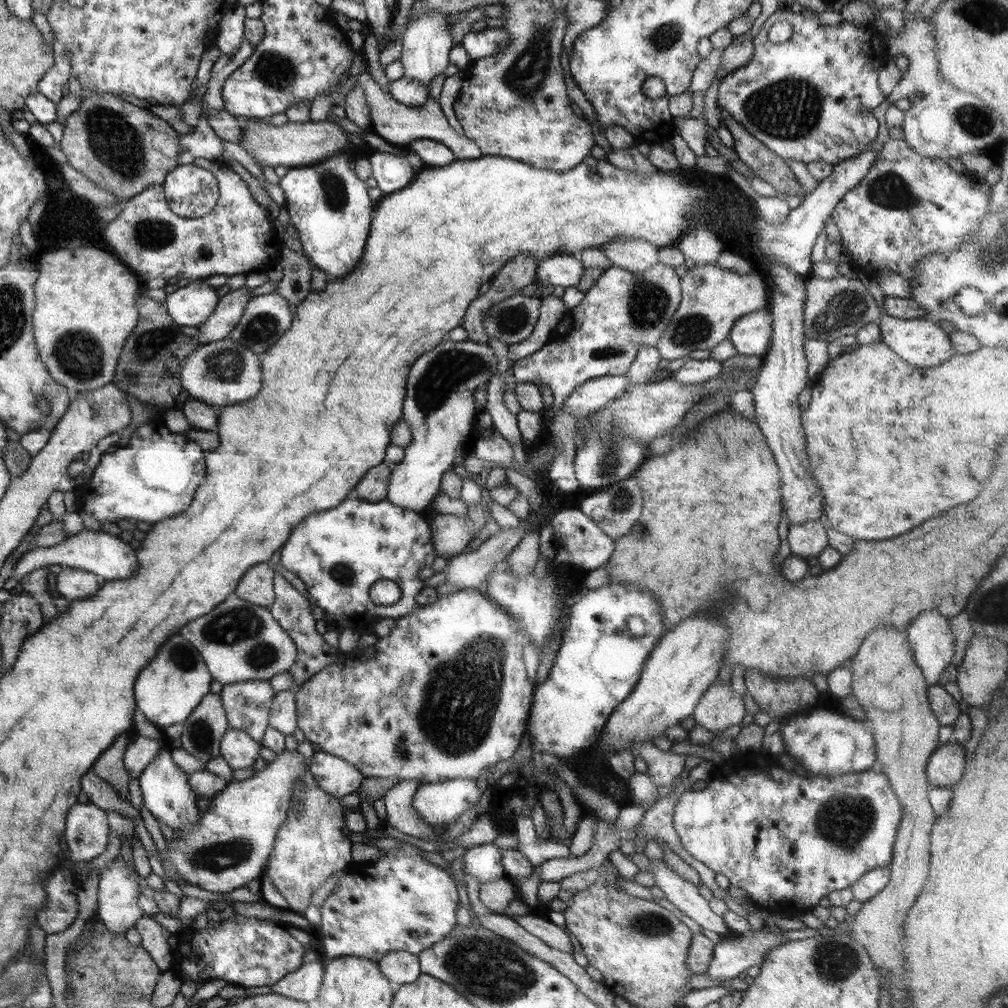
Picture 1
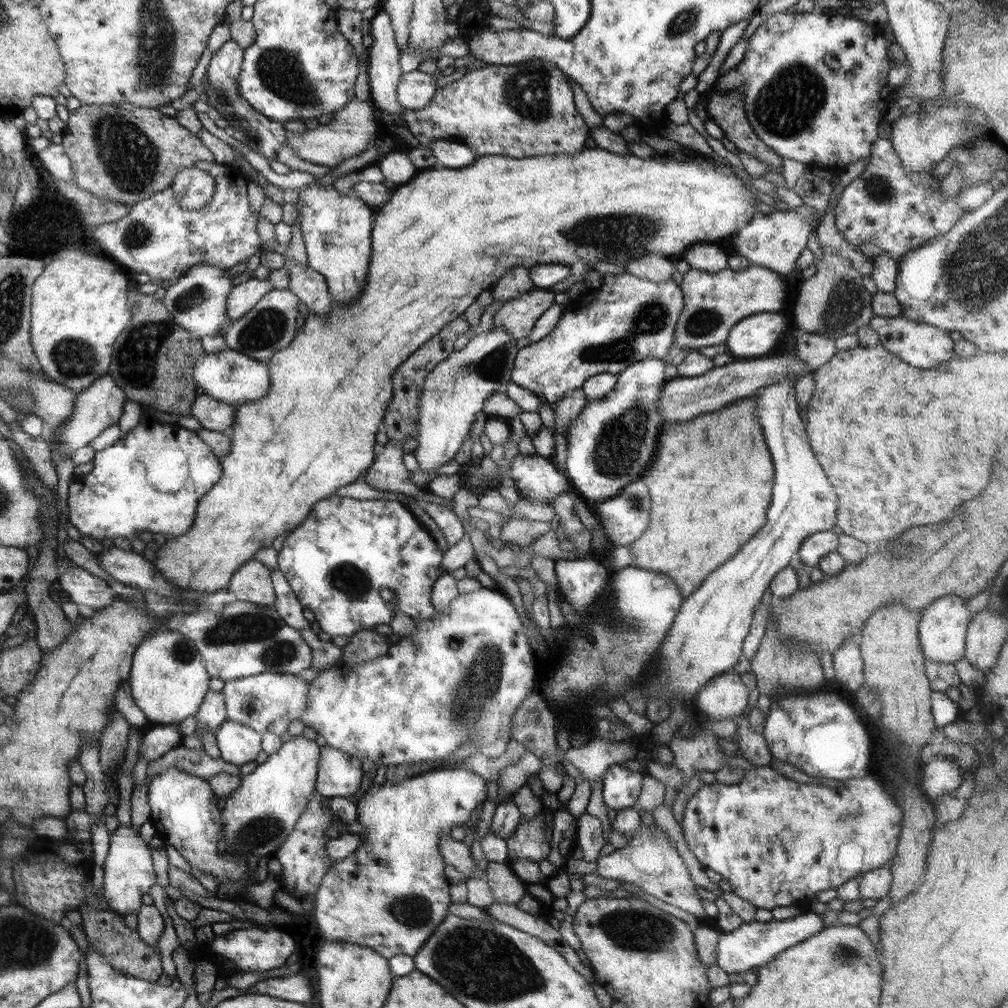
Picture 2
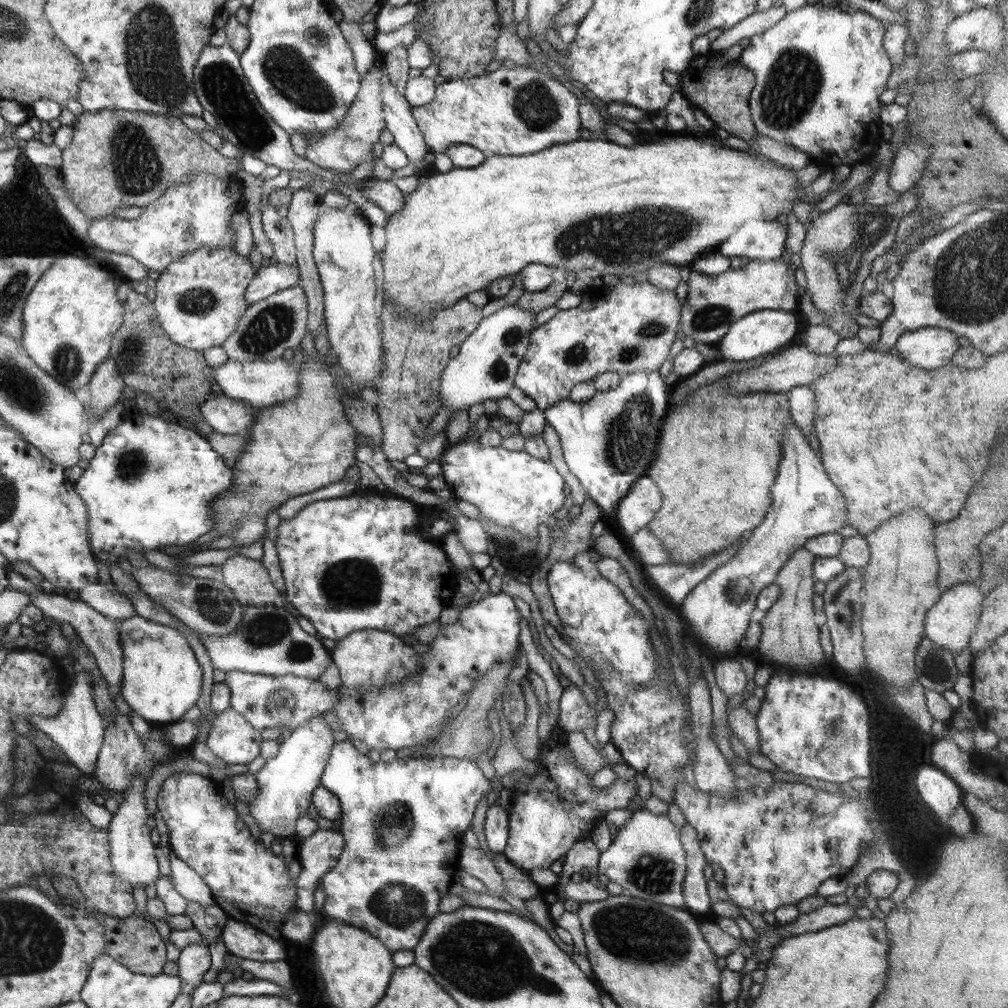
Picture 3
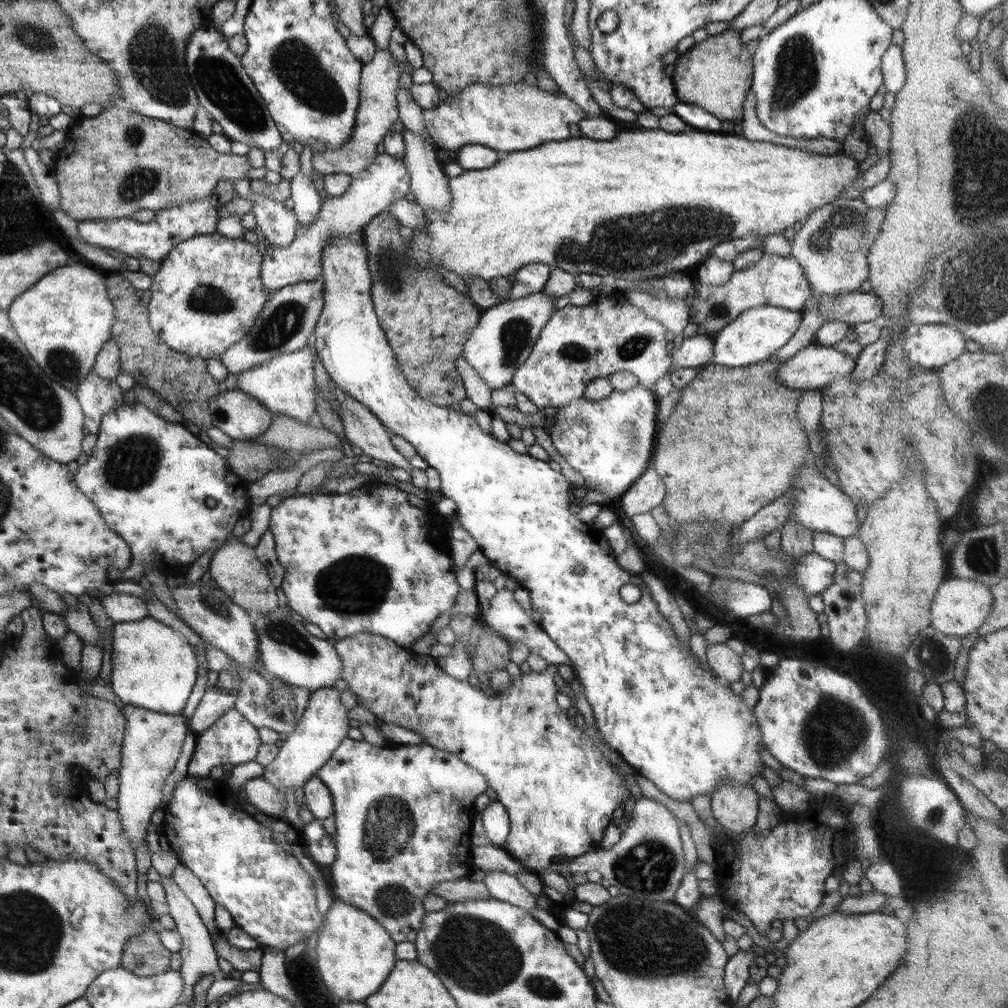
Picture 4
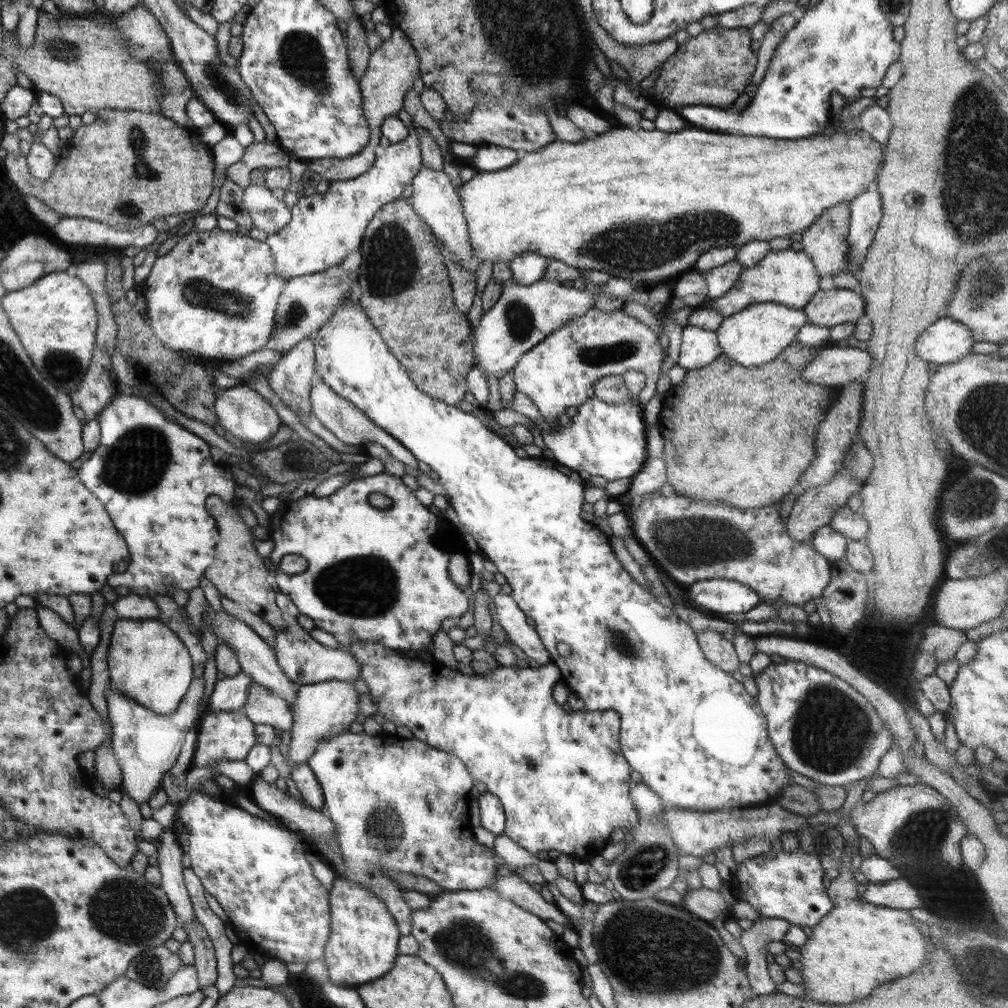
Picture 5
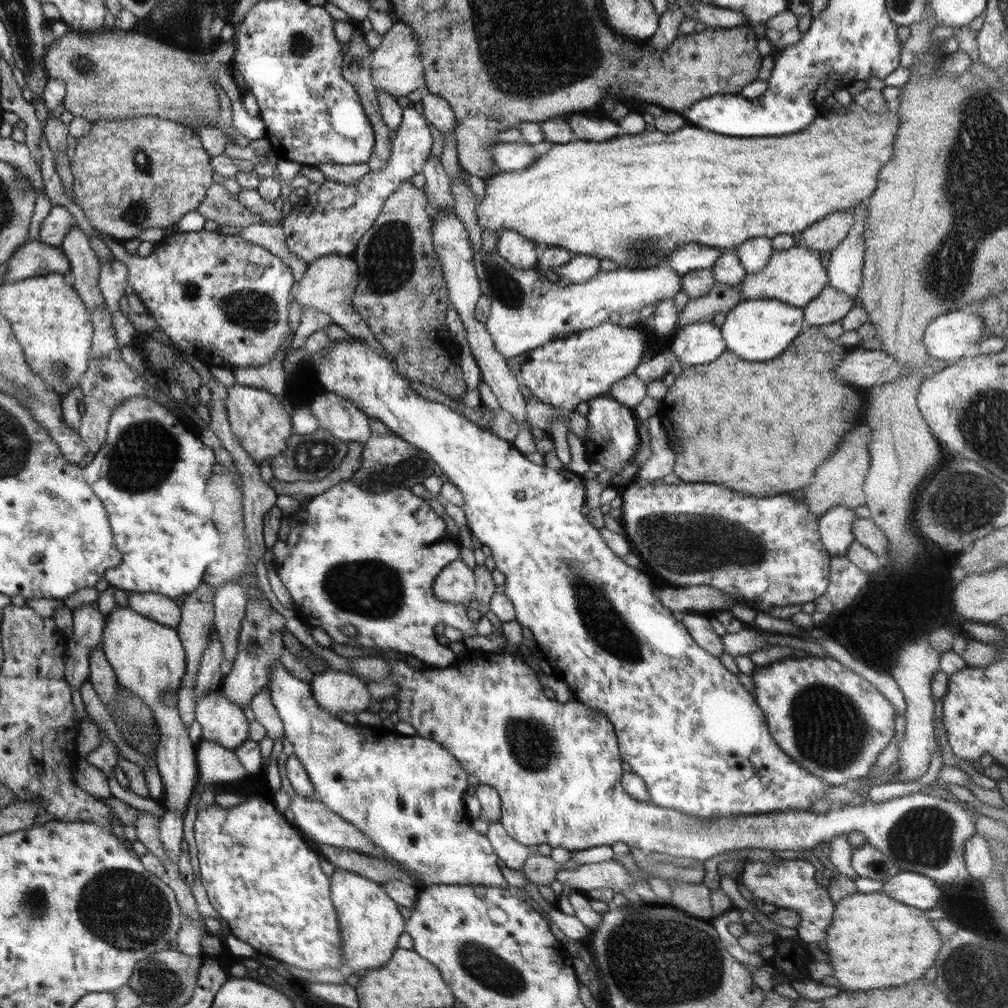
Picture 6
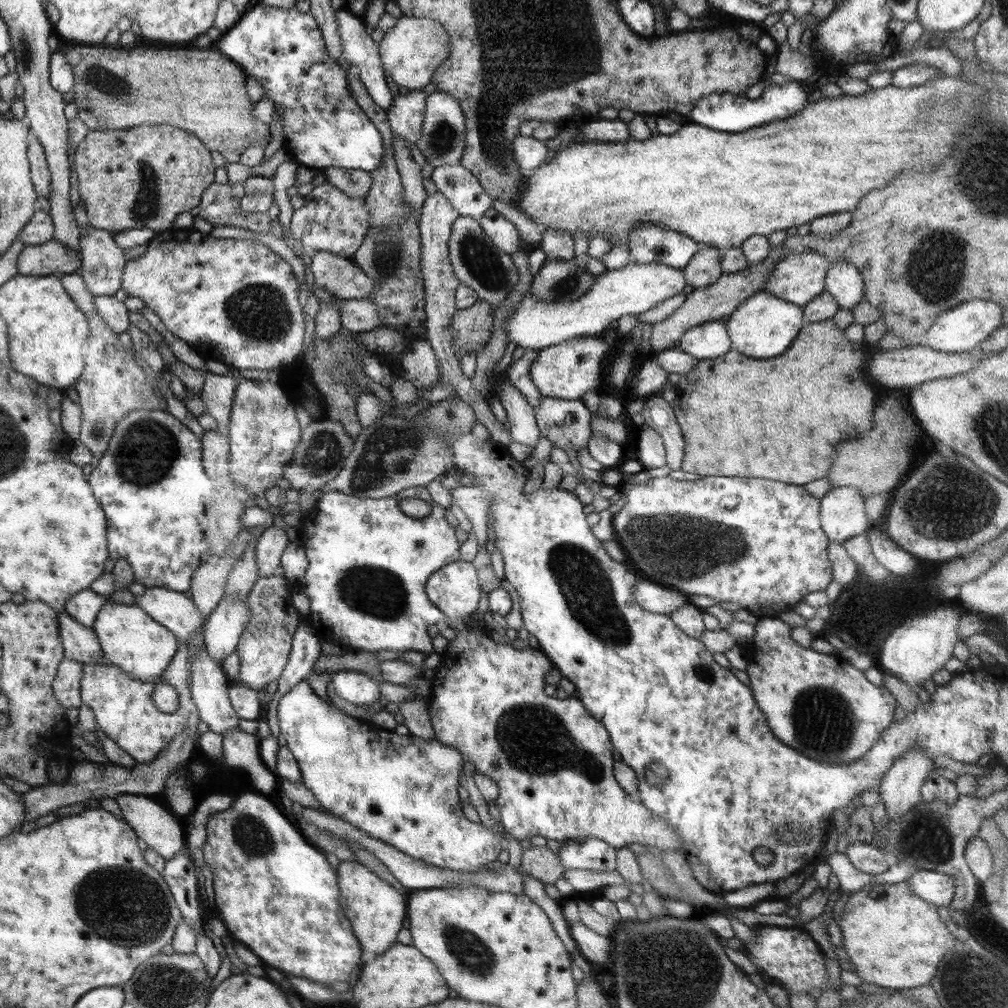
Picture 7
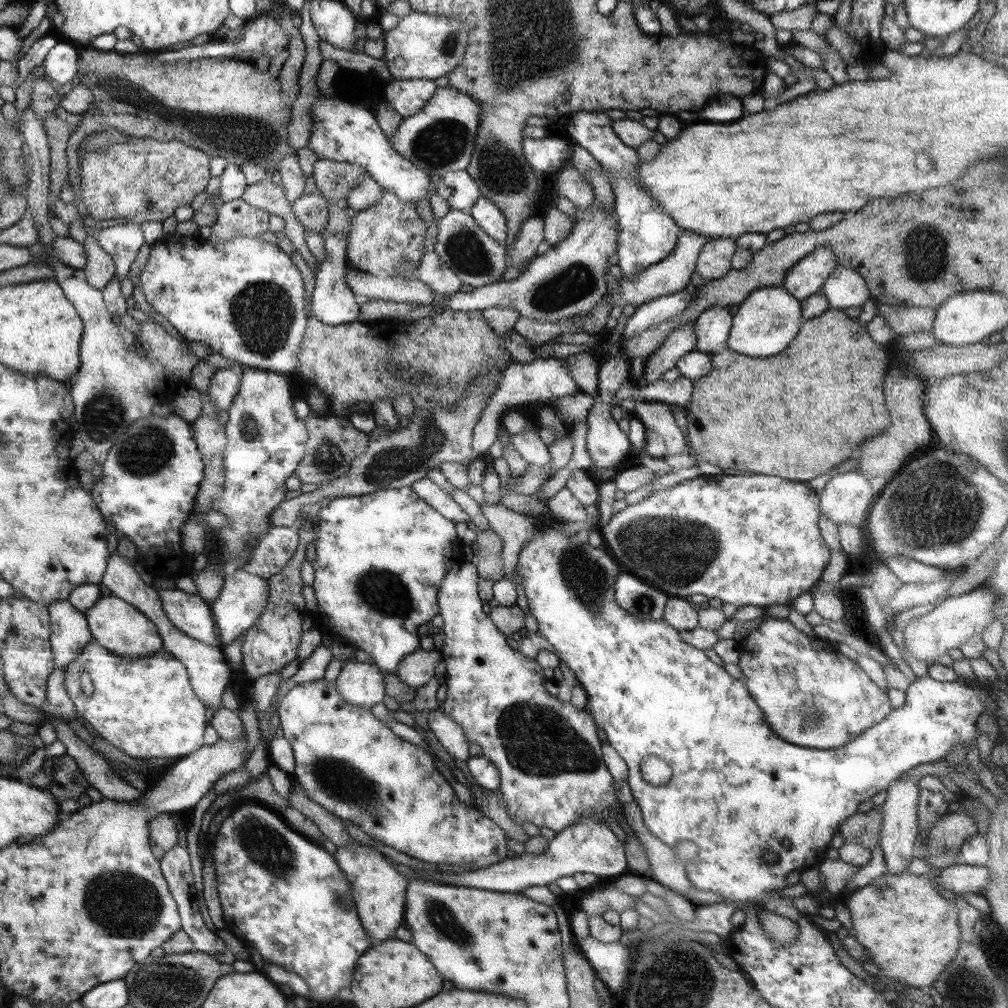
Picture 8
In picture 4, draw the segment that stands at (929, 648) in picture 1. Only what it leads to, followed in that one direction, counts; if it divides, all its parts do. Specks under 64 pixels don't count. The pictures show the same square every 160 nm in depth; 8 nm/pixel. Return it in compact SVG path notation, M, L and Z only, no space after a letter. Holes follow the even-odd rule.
M950 575L940 583L934 595L930 609L930 624L946 636L962 638L982 626L993 609L992 605L994 595L987 584Z

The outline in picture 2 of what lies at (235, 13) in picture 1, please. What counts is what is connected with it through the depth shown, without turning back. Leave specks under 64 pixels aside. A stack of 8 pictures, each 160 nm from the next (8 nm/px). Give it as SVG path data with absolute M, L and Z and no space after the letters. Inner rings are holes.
M229 40L212 55L203 81L205 82L205 102L211 106L213 116L219 116L228 121L228 126L225 128L226 133L230 134L234 140L242 142L246 148L258 152L262 157L265 156L270 161L278 160L278 162L289 166L291 170L309 172L310 174L314 174L314 176L322 177L328 174L331 167L317 165L296 156L293 153L293 148L288 144L287 132L283 128L283 124L270 120L270 118L258 112L258 110L241 95L239 76L244 51L245 49L241 48L237 42Z

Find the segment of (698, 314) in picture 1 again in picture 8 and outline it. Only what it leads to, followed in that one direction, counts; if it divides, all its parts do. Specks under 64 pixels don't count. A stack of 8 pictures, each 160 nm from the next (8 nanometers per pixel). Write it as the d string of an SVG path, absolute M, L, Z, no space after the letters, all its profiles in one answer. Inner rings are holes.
M821 247L799 260L786 275L783 287L799 301L821 292L827 276L839 265L830 247Z

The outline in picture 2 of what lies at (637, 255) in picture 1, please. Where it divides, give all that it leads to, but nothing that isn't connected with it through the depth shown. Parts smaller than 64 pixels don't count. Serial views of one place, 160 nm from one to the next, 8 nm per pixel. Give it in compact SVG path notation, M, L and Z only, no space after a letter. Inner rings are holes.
M648 252L624 264L626 272L652 282L666 282L673 278L676 269L674 259Z

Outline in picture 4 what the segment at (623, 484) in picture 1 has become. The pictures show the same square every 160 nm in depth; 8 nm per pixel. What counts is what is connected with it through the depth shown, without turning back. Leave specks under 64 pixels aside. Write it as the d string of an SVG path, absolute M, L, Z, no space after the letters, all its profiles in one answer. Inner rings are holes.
M651 466L636 479L632 486L620 497L620 506L624 510L624 516L632 518L636 514L650 513L658 506L666 496L666 488L660 476L656 476Z

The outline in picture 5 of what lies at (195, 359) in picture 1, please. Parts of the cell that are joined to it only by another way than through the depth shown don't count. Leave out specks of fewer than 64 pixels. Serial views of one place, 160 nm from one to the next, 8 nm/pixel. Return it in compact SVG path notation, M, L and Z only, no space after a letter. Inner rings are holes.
M306 339L292 348L267 375L272 392L298 416L311 413L311 384L317 379L315 346L313 339Z

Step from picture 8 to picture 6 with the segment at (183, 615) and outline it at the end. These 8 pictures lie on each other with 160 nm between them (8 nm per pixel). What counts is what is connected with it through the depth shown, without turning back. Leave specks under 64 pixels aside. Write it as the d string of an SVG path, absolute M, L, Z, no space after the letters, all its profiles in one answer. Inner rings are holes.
M131 592L128 595L128 608L142 613L154 622L170 628L177 628L181 621L181 609L175 600L160 593Z

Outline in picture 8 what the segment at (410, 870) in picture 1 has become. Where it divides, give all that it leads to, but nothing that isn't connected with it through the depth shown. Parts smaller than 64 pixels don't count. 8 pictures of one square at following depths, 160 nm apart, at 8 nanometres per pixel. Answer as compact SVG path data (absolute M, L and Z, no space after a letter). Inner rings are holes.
M320 679L294 685L294 688L280 700L277 711L280 720L279 724L283 730L282 734L284 734L283 737L291 744L295 758L295 769L292 772L294 780L297 780L297 782L301 784L301 788L305 790L310 800L322 806L322 808L330 812L330 814L334 814L334 816L340 818L342 821L348 820L354 823L356 826L359 826L360 830L377 842L381 842L394 850L404 852L404 854L408 854L408 856L422 860L425 863L462 866L464 871L468 872L468 866L474 866L474 869L480 870L490 867L492 864L497 864L507 858L509 848L506 845L507 835L504 833L504 830L502 830L498 824L492 822L490 818L483 816L478 809L469 808L465 803L459 803L450 782L446 780L444 775L437 769L435 765L436 757L433 751L427 746L412 744L397 734L394 734L394 731L388 728L387 724L384 724L373 715L371 709L354 706L346 702L344 697L338 692L333 681ZM440 708L426 714L428 725L447 752L463 765L470 758L469 739L458 722Z

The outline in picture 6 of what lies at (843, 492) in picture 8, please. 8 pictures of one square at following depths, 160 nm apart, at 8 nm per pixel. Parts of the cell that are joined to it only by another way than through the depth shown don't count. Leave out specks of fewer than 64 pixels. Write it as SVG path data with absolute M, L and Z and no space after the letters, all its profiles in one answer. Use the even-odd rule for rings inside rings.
M838 505L820 516L818 532L831 556L844 556L854 542L853 522L857 518L853 509Z

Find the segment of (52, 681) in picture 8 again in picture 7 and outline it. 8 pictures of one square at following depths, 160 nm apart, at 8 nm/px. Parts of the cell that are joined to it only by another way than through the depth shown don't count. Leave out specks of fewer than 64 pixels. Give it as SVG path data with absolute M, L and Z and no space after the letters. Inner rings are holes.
M64 658L58 668L56 678L53 680L53 695L66 712L69 708L80 708L80 677L82 663L71 658Z

